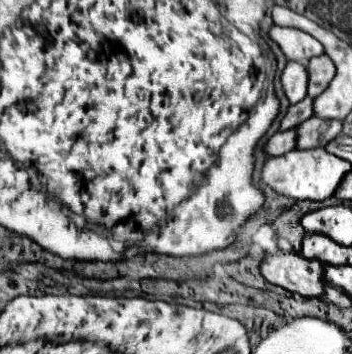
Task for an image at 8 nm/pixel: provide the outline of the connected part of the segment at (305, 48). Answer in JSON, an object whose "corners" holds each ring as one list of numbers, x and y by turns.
{"corners":[[274,25,274,27,270,27,268,37,274,43,278,43,282,53,290,61,306,63,308,59,324,53,320,43,316,43,316,39,312,39,312,35,308,35,304,31,298,31,298,29,288,29,288,27,276,27]]}

